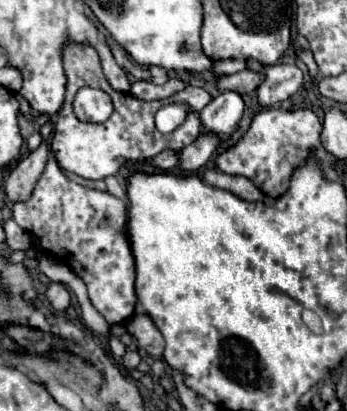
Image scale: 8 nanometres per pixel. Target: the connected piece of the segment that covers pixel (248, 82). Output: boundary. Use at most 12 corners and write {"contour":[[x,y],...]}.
{"contour":[[242,70],[220,78],[220,90],[244,96],[264,82],[264,74]]}

